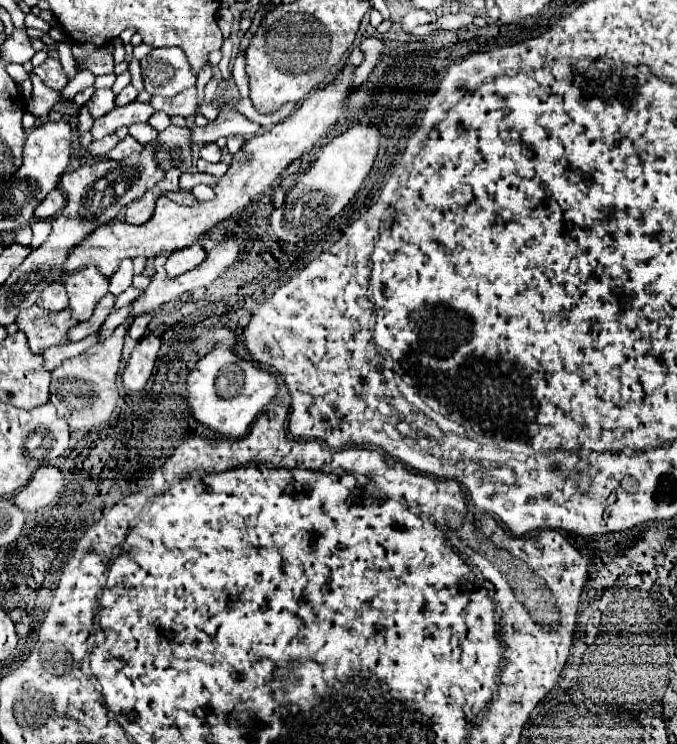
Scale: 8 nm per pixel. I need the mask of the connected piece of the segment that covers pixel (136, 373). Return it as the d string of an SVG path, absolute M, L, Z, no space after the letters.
M147 335L143 337L137 347L131 353L131 359L127 361L127 367L123 371L123 385L127 391L141 391L155 367L155 357L159 353L159 337Z

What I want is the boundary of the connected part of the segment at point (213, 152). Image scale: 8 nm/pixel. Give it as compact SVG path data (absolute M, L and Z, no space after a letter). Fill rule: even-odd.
M215 143L203 145L201 151L199 151L199 155L201 155L201 159L205 159L209 163L219 163L221 161L221 149Z

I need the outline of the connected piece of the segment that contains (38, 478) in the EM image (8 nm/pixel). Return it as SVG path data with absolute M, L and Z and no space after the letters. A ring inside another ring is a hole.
M43 465L41 469L35 471L29 485L23 487L15 495L13 501L25 513L37 511L37 509L49 505L61 487L63 487L63 471L59 467L53 467L53 465Z

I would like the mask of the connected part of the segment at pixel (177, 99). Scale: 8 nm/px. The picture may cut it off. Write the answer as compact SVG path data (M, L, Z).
M191 87L191 89L175 95L175 97L169 97L169 99L153 95L151 105L155 111L165 111L169 117L173 117L173 115L193 117L195 107L197 107L197 91L195 91L195 87Z

